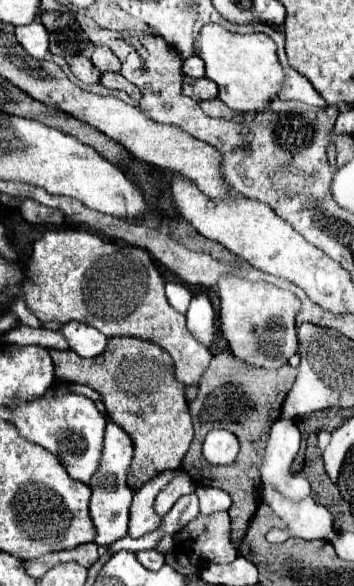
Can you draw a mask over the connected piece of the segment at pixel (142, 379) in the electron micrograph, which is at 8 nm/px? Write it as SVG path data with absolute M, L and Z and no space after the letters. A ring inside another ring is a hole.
M113 336L109 338L111 344L107 344L107 352L103 356L95 356L95 360L83 360L75 352L59 352L49 348L49 354L53 358L55 376L67 382L85 384L97 390L103 396L105 408L109 412L109 418L115 420L125 432L129 432L133 444L135 444L135 456L133 464L127 476L129 488L139 490L145 482L149 482L153 476L157 476L163 470L177 470L181 466L183 456L189 450L189 444L193 440L193 424L189 416L189 404L185 400L185 384L181 384L175 378L175 366L171 356L157 344L149 340L141 340L135 336Z

